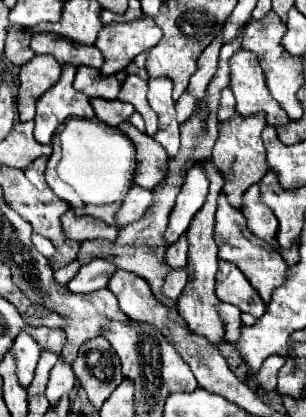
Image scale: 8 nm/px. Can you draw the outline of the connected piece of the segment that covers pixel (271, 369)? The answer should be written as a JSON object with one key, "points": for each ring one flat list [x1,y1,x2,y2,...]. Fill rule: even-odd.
{"points":[[271,355,263,361,263,365,257,373,257,379,265,391,273,391,277,387,277,371,283,367,285,361,287,361,287,357,283,357,283,355]]}

